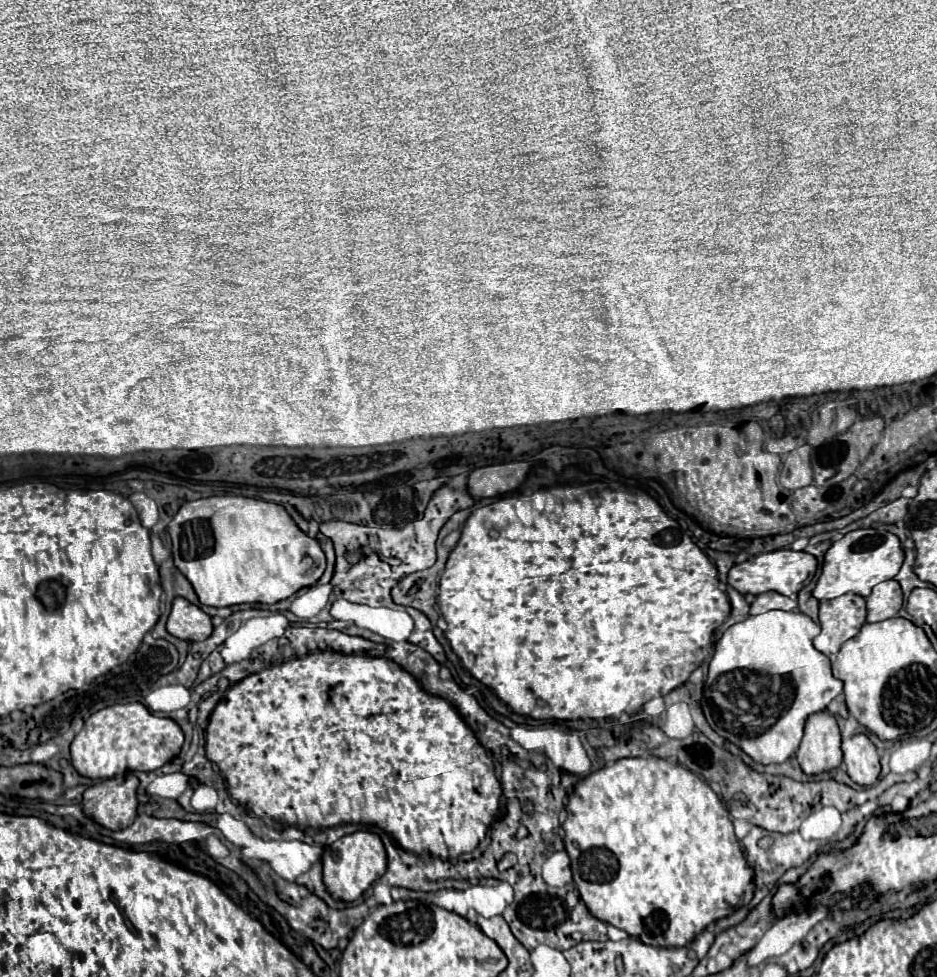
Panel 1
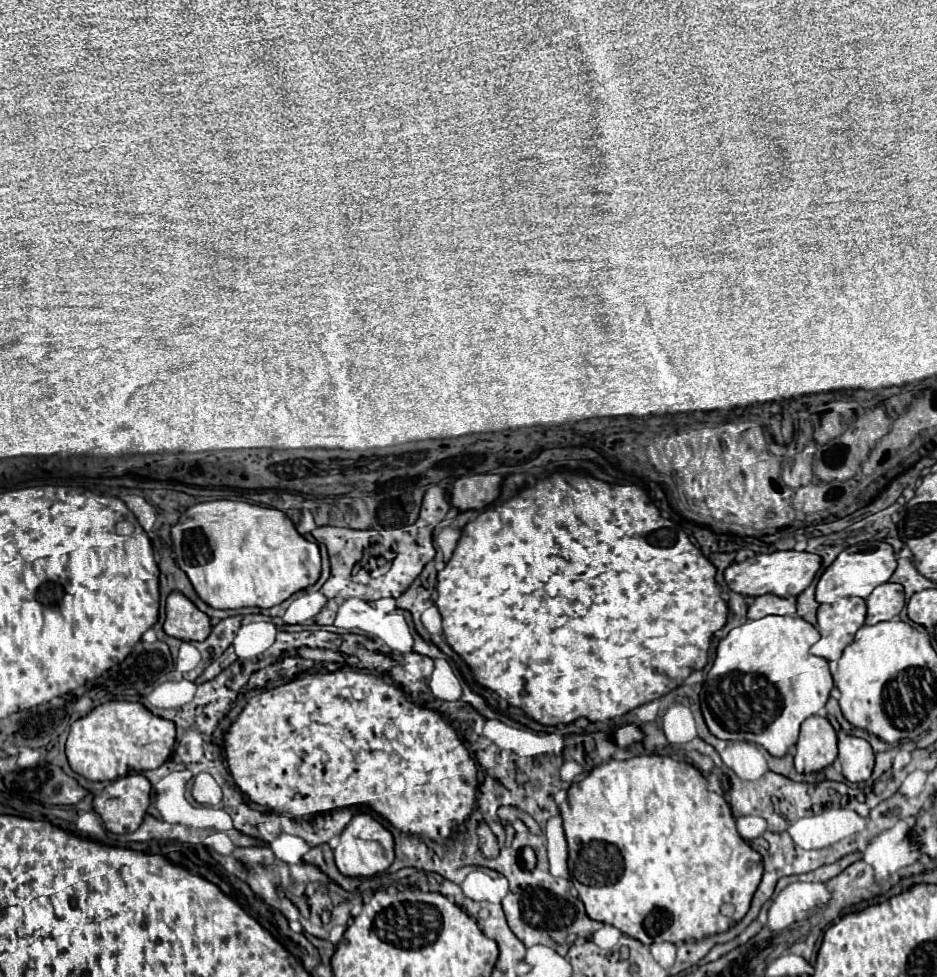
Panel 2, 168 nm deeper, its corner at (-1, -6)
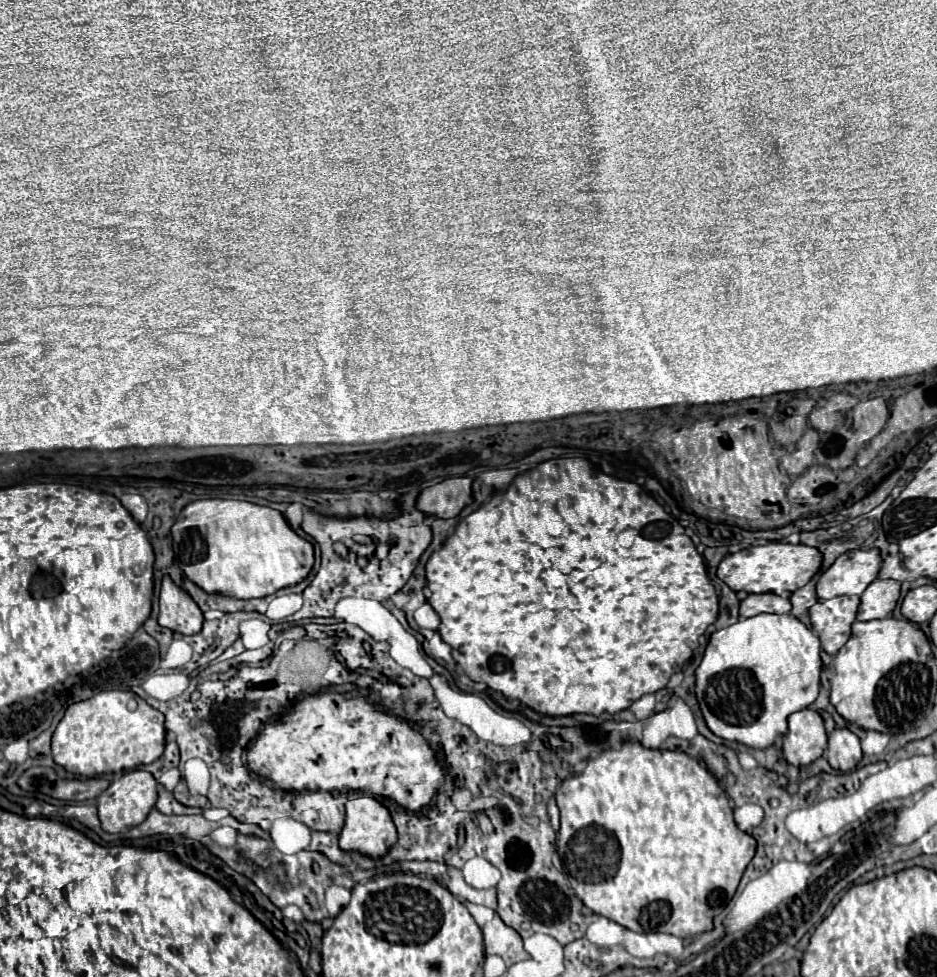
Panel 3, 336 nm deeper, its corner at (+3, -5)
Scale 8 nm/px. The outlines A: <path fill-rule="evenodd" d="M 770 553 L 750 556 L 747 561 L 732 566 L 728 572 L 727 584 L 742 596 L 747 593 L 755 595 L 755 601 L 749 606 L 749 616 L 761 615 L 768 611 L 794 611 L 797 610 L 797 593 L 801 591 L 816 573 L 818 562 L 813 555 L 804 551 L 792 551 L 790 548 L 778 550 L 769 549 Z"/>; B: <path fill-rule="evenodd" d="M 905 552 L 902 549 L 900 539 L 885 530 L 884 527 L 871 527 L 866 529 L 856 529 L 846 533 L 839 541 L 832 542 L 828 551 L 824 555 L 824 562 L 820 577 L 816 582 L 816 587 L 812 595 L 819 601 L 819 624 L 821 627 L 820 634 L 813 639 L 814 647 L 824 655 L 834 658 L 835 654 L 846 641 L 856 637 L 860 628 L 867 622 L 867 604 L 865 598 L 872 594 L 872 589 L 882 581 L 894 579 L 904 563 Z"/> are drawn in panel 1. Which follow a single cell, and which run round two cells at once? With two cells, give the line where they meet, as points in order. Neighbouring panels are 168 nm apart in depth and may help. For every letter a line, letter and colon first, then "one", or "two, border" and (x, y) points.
A: two, border (756, 596), (762, 592), (774, 590), (781, 594), (795, 597)
B: two, border (865, 597), (853, 592), (846, 592), (834, 598), (819, 601)

